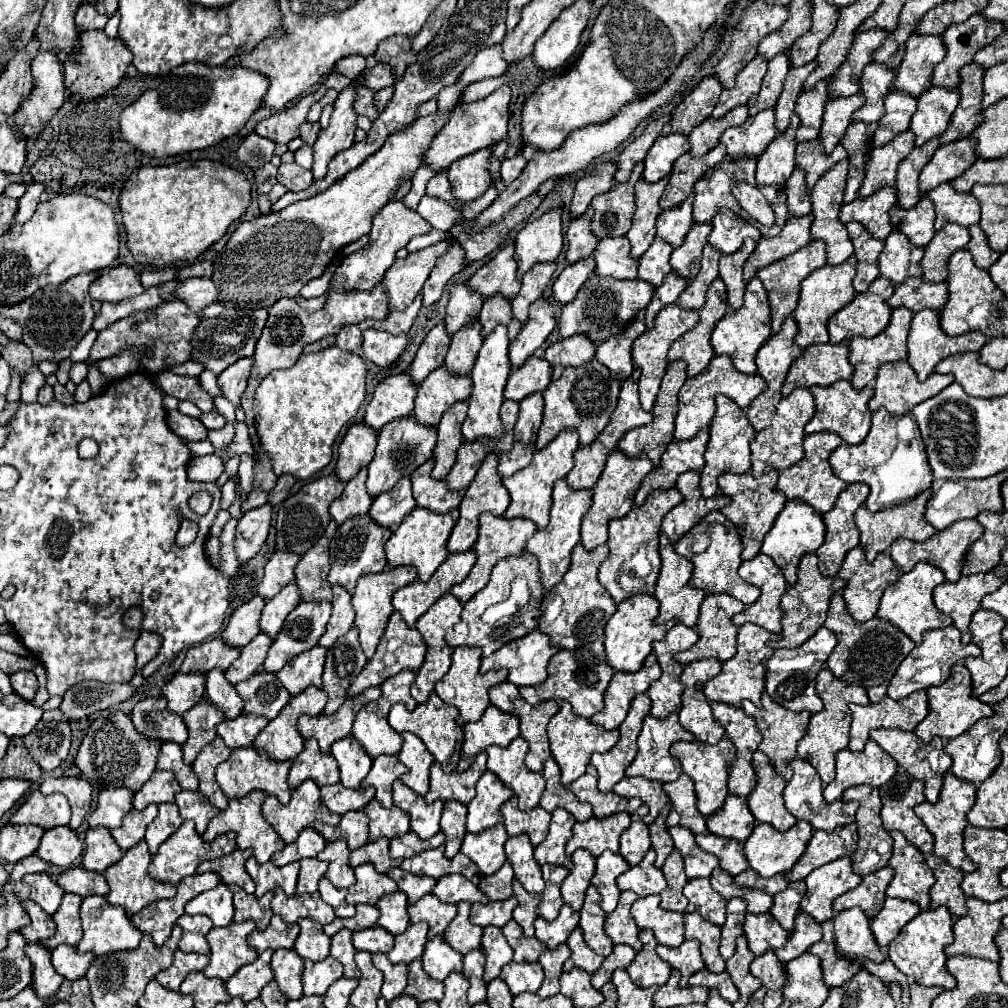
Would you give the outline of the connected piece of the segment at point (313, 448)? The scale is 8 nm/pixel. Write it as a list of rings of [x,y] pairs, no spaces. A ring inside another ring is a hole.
[[[336,346],[316,352],[302,354],[298,362],[288,370],[274,370],[268,374],[254,394],[254,422],[256,434],[262,448],[266,450],[272,470],[276,476],[290,474],[296,480],[308,480],[320,472],[332,460],[332,444],[340,430],[356,416],[366,394],[366,364],[360,356],[340,350]]]

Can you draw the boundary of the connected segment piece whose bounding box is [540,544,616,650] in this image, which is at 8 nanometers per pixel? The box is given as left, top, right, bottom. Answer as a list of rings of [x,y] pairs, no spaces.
[[[578,544],[572,552],[572,564],[568,572],[564,574],[562,582],[554,586],[554,592],[562,598],[562,612],[552,622],[540,624],[540,630],[550,636],[552,646],[574,650],[576,646],[582,646],[592,640],[600,640],[604,636],[604,626],[616,612],[616,602],[610,598],[608,590],[598,582],[598,568],[608,556],[608,546],[602,544],[594,550],[586,550],[582,544]]]

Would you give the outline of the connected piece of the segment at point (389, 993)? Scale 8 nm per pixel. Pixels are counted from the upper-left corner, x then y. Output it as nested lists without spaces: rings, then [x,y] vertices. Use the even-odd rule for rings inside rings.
[[[374,954],[372,962],[378,970],[384,972],[384,986],[382,986],[382,996],[390,1002],[396,998],[396,994],[402,994],[406,988],[408,980],[408,964],[392,964],[388,962],[386,954]]]

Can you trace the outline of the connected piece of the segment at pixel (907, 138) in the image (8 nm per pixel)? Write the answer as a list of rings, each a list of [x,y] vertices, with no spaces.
[[[906,130],[898,138],[894,138],[890,144],[874,148],[866,164],[866,180],[860,188],[860,198],[866,198],[880,188],[894,186],[898,164],[914,150],[914,146],[916,146],[914,134]]]

